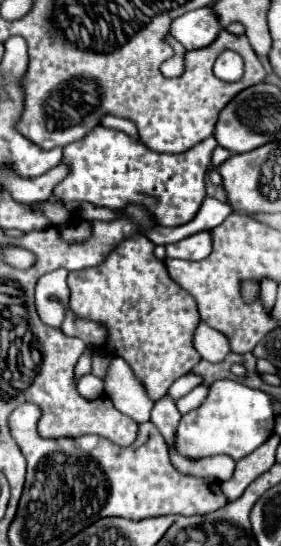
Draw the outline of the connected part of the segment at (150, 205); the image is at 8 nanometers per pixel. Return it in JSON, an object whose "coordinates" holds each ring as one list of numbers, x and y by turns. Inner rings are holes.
{"coordinates":[[98,125,84,139,64,147,62,161,70,165,70,173,56,185,54,195,64,201,90,201,110,209,140,205,158,225,178,227,190,221,194,213,198,213,206,197,204,177,216,145,216,139,208,137,184,153,156,153,140,139]]}

